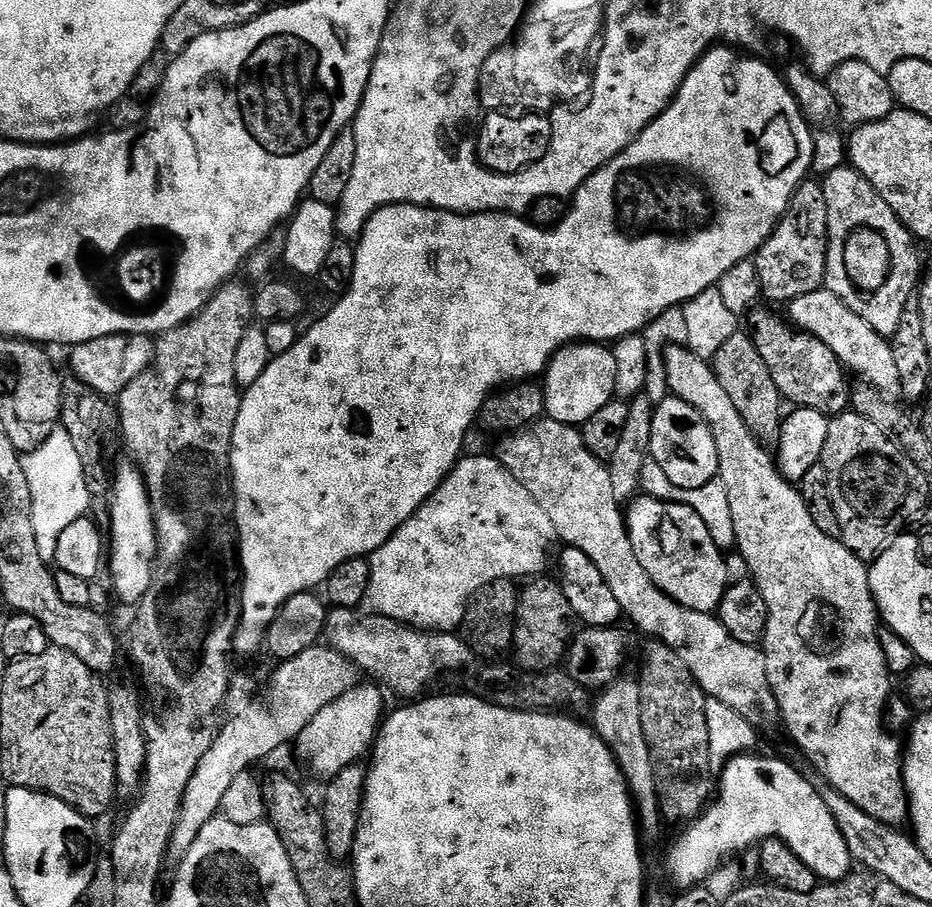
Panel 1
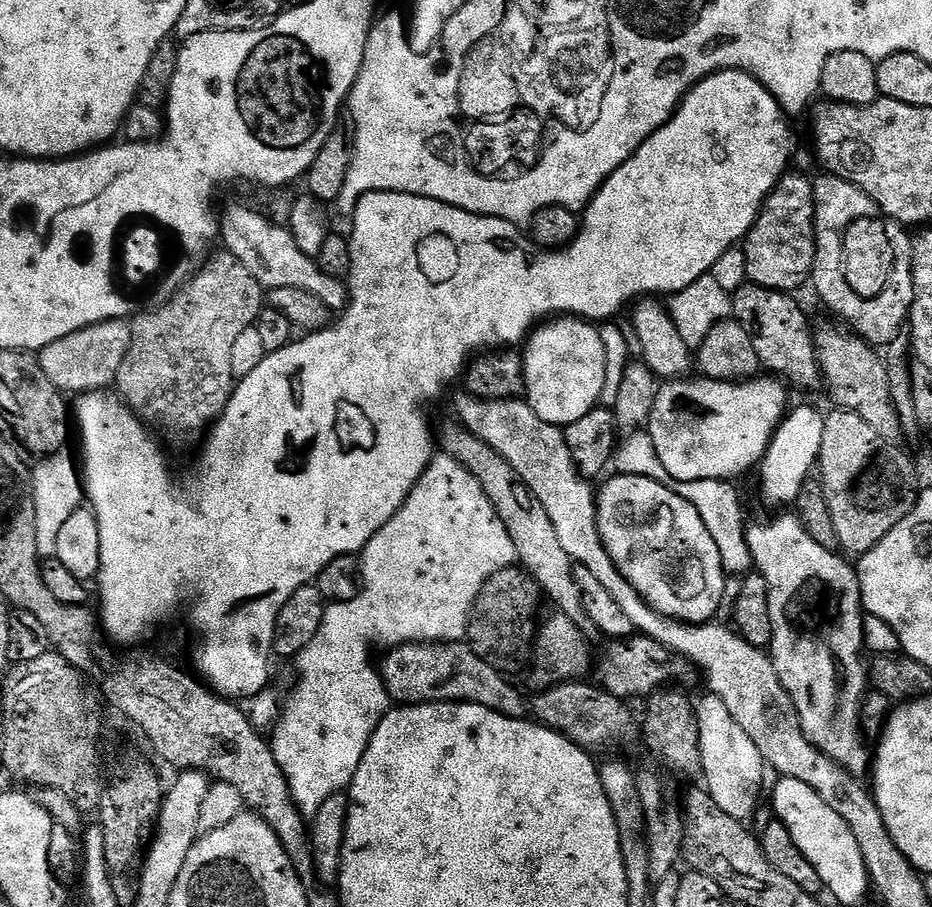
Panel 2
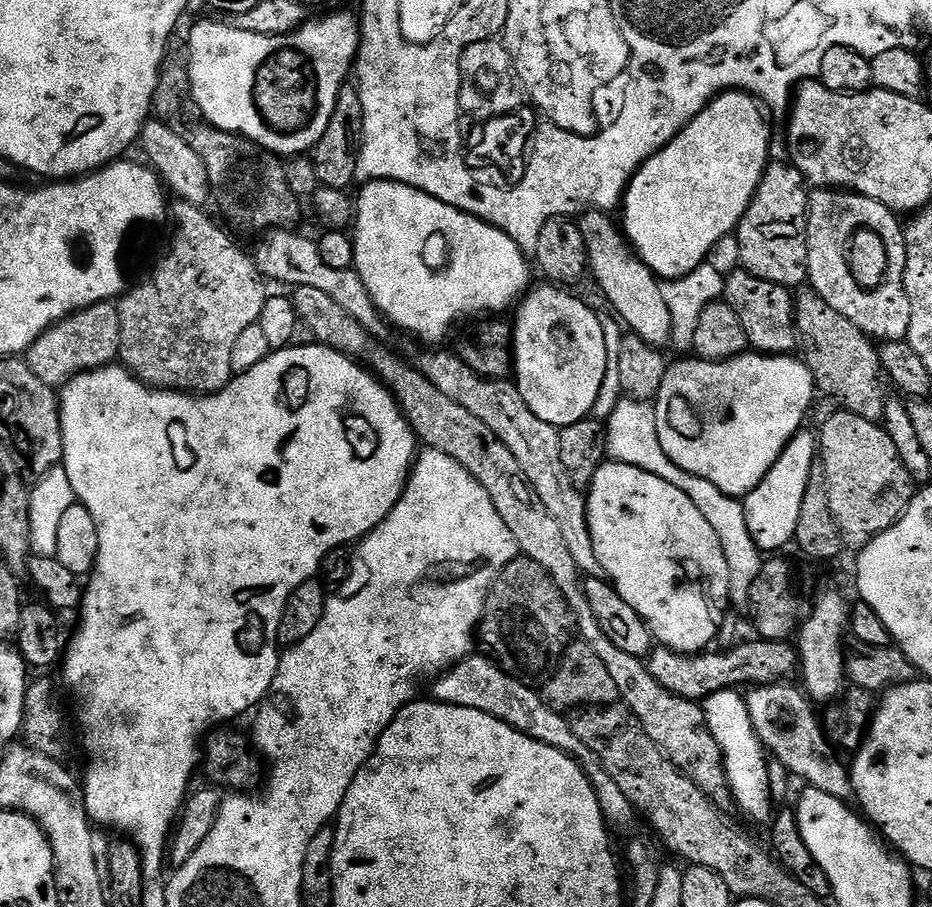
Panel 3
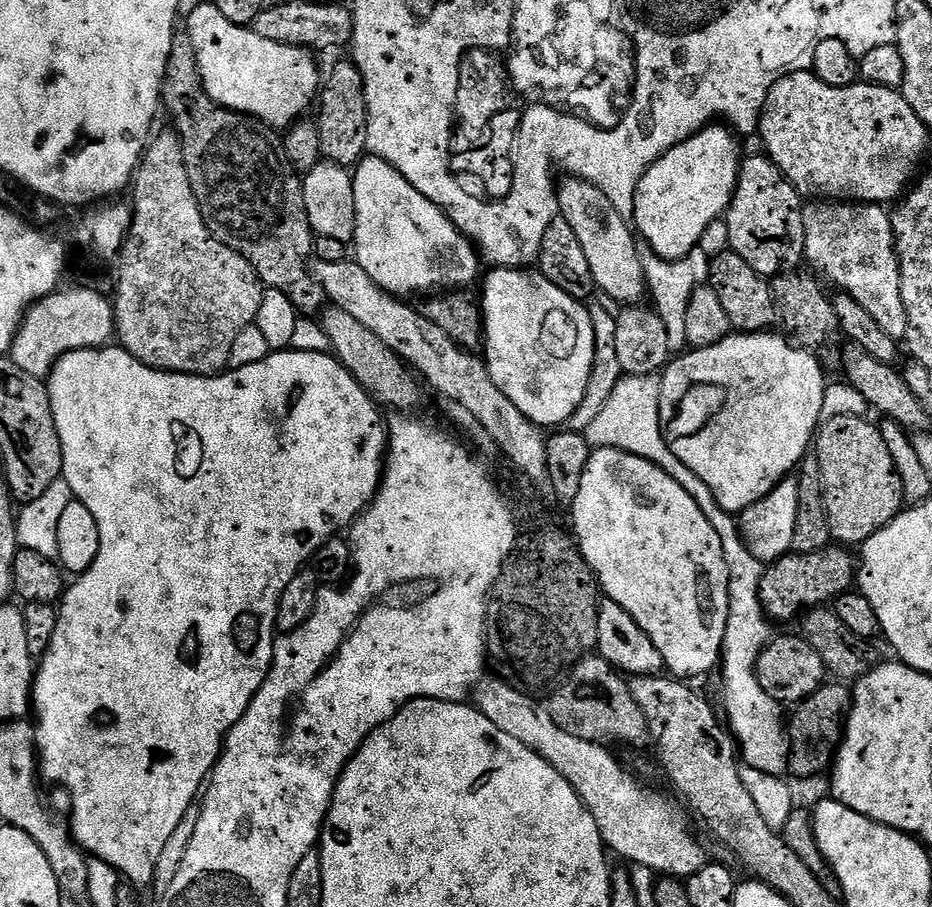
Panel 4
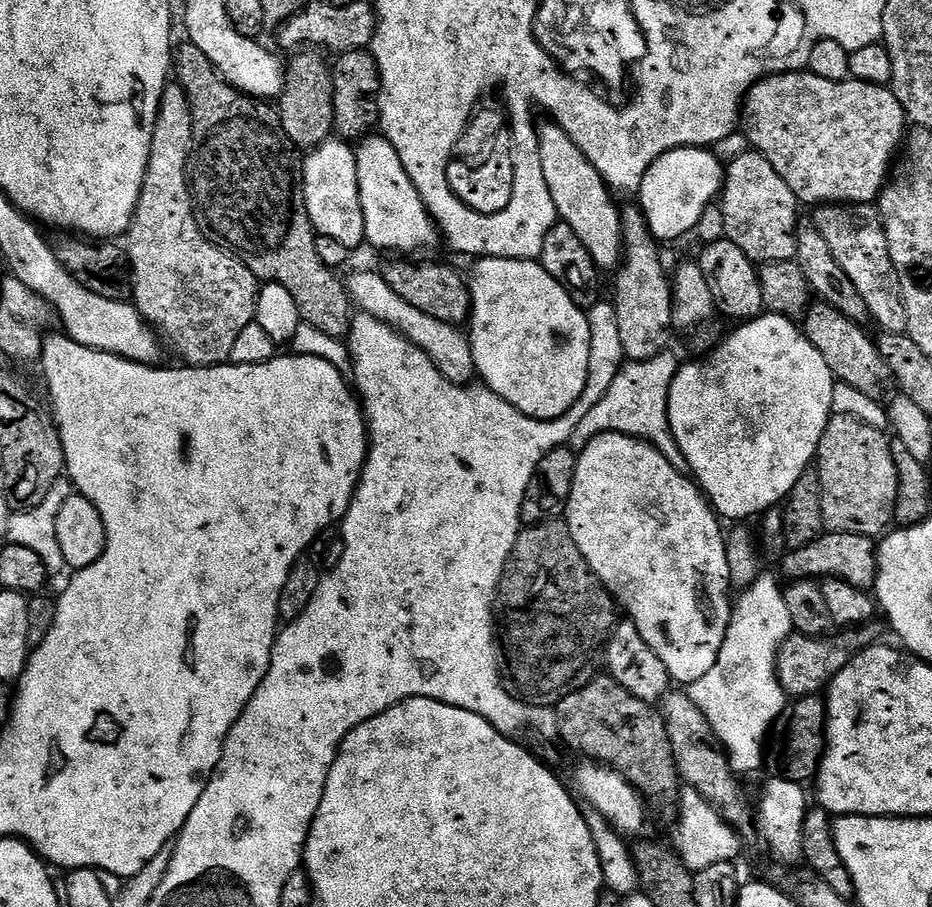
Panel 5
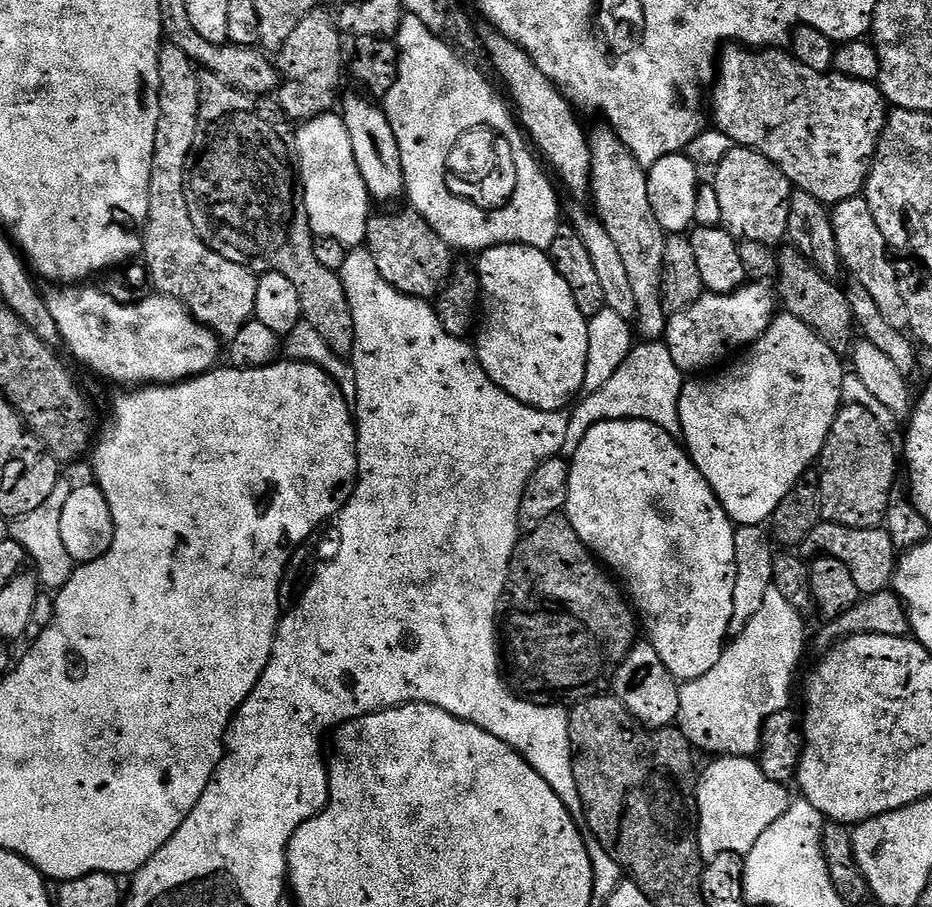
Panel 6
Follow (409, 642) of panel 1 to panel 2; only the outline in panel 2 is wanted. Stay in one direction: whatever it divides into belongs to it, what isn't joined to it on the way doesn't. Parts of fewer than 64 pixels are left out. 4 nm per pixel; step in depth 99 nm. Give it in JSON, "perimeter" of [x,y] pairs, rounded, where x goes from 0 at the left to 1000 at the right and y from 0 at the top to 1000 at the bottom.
{"perimeter":[[[460,708],[430,710],[413,718],[406,740],[412,749],[417,768],[426,777],[435,776],[512,776],[530,783],[548,794],[560,794],[568,788],[569,776],[542,742],[517,730],[500,708]]]}

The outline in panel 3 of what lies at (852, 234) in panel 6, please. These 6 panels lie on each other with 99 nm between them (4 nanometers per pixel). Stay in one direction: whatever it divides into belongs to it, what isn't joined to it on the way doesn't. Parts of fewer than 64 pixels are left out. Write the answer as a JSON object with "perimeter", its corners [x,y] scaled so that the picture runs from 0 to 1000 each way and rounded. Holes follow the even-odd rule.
{"perimeter":[[[878,207],[867,213],[867,308],[866,312],[876,323],[887,333],[894,342],[899,342],[903,351],[912,351],[921,364],[925,364],[937,376],[969,375],[976,364],[976,329],[972,324],[970,314],[970,299],[972,298],[972,271],[970,270],[970,251],[965,247],[962,235],[955,233],[946,223],[938,218],[922,216],[918,212],[898,209],[895,207]],[[933,249],[942,254],[942,258],[951,265],[951,271],[957,280],[957,293],[961,293],[961,304],[955,304],[953,311],[946,315],[946,320],[938,324],[927,324],[918,318],[914,307],[908,300],[908,291],[903,287],[903,271],[908,269],[908,262],[916,251]]]}

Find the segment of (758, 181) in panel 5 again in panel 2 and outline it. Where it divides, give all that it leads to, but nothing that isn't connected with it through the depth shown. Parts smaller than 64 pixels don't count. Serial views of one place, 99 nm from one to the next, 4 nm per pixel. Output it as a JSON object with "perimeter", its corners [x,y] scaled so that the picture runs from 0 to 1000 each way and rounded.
{"perimeter":[[[847,187],[820,222],[809,249],[796,266],[806,312],[847,324],[868,312],[876,283],[876,224],[871,198]]]}

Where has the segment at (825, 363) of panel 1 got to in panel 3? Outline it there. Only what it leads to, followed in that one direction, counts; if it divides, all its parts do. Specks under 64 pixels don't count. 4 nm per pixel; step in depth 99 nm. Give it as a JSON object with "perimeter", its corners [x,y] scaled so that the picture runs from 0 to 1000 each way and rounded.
{"perimeter":[[[791,298],[777,305],[775,331],[783,337],[783,342],[788,342],[788,346],[792,346],[796,364],[800,364],[803,378],[810,387],[821,393],[844,393],[855,387],[854,337],[847,319]]]}

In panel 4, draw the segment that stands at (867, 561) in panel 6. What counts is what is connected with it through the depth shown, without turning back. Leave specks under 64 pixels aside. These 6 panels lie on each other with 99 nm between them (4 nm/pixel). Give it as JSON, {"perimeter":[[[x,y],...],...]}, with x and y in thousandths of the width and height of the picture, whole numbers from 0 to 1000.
{"perimeter":[[[889,602],[877,609],[848,607],[823,623],[815,643],[815,663],[824,682],[853,685],[864,673],[887,667],[903,654],[915,652],[921,639],[921,617],[910,609],[906,602]]]}

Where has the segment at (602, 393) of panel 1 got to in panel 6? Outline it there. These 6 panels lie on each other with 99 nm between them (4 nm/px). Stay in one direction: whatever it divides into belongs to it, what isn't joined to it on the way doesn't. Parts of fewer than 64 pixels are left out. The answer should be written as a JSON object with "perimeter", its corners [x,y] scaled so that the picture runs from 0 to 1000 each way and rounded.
{"perimeter":[[[535,269],[514,279],[510,287],[509,299],[515,305],[517,352],[510,367],[509,383],[515,402],[540,432],[556,443],[583,454],[608,451],[623,436],[627,427],[631,353],[617,337],[616,325],[607,308],[593,293],[585,275],[563,269]]]}

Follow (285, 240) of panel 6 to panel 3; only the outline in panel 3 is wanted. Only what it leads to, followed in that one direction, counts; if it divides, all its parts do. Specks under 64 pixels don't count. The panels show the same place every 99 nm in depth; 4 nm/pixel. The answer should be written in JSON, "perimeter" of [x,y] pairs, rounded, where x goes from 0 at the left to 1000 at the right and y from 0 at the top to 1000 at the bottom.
{"perimeter":[[[194,24],[187,29],[185,41],[180,43],[180,55],[172,69],[170,95],[163,109],[166,131],[182,139],[182,143],[187,143],[187,148],[194,150],[208,165],[208,170],[212,170],[217,183],[221,185],[226,215],[236,219],[237,232],[260,255],[283,258],[289,254],[317,252],[322,243],[324,221],[312,212],[307,201],[306,178],[292,168],[284,168],[263,150],[227,140],[210,120],[197,58],[202,52],[203,34],[203,28]]]}

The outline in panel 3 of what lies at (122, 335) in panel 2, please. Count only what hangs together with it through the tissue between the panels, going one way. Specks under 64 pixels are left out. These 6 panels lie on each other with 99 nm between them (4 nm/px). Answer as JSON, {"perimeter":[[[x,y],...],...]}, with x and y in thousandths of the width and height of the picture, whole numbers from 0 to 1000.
{"perimeter":[[[123,334],[98,335],[50,362],[30,383],[28,399],[32,408],[57,430],[103,406],[117,405],[129,391],[129,341]]]}

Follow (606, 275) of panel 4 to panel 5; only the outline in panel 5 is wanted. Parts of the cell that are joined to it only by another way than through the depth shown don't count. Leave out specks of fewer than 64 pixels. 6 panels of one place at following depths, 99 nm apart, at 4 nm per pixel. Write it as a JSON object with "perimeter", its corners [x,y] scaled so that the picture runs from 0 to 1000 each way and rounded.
{"perimeter":[[[580,136],[577,141],[577,170],[582,174],[586,209],[590,209],[598,239],[620,258],[621,266],[629,271],[633,284],[644,298],[664,297],[665,288],[670,286],[670,264],[665,244],[666,230],[661,229],[662,217],[637,183],[637,179],[633,179],[633,174],[624,170],[616,152],[612,152],[609,146],[600,141],[597,136],[587,136]]]}

